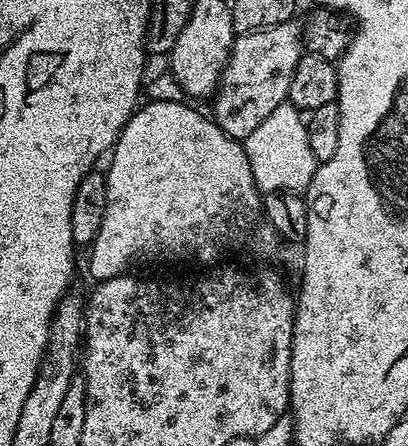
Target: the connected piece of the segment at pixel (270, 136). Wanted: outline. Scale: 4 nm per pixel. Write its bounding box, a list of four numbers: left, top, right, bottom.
[244,102,317,192]

